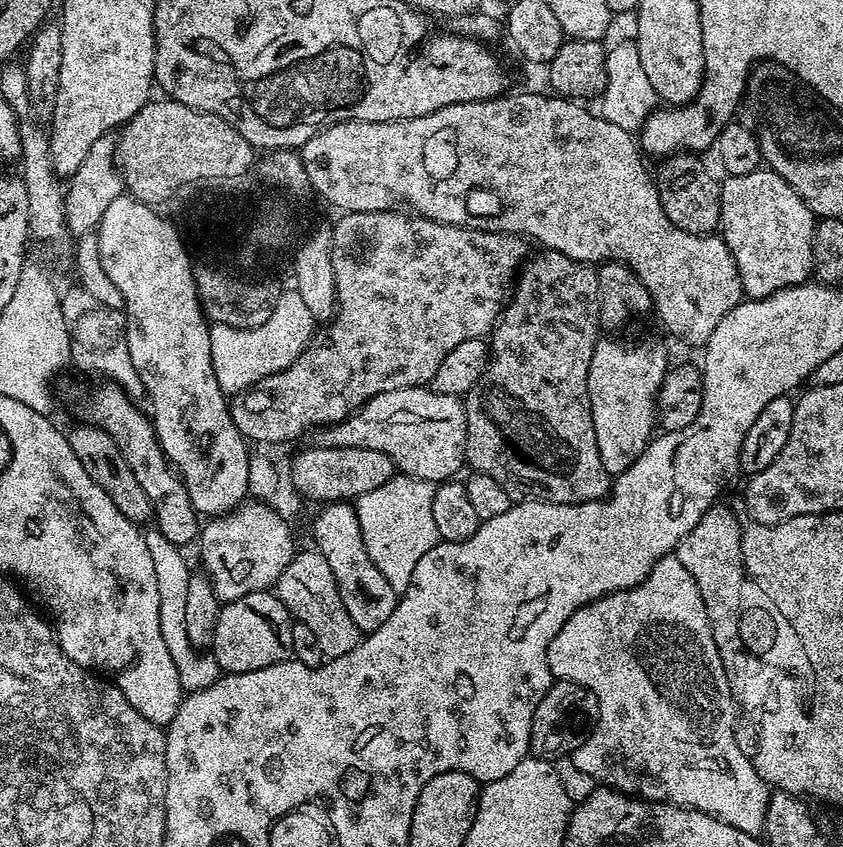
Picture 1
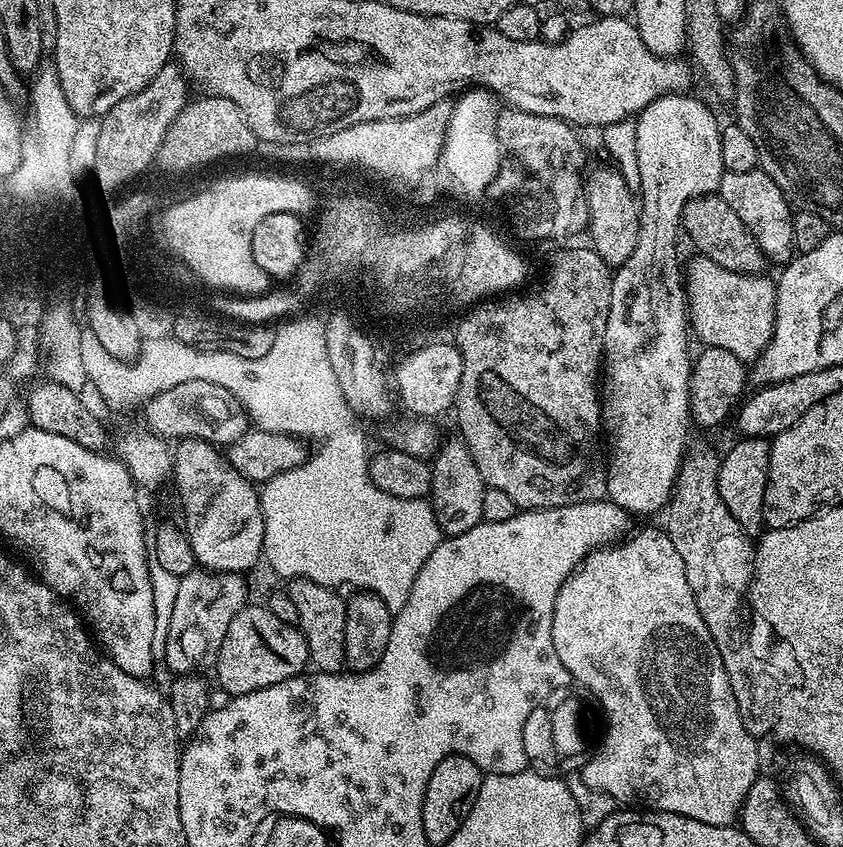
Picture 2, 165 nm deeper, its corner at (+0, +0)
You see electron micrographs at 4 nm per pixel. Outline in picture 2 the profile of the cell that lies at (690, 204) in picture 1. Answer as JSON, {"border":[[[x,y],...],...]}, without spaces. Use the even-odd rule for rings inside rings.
{"border":[[[719,194],[695,197],[686,202],[682,232],[686,240],[688,236],[699,255],[710,258],[710,262],[718,262],[718,266],[723,269],[752,275],[761,275],[767,271],[766,257],[754,234],[746,230],[746,222],[742,222],[742,218],[738,218],[738,214],[730,210],[728,203]]]}

